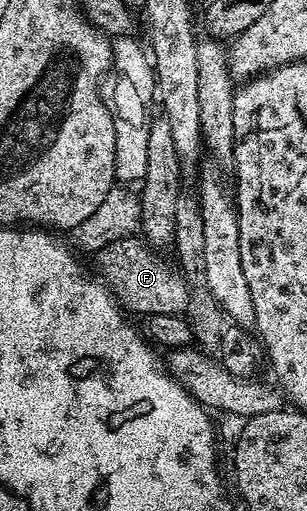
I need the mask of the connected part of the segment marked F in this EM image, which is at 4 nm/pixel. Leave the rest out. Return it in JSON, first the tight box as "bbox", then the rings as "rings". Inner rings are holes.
{"bbox":[95,236,190,315],"rings":[[[140,236],[114,240],[114,244],[95,251],[96,266],[101,270],[104,285],[129,315],[184,314],[189,309],[190,289],[186,278],[160,254],[163,253]]]}

